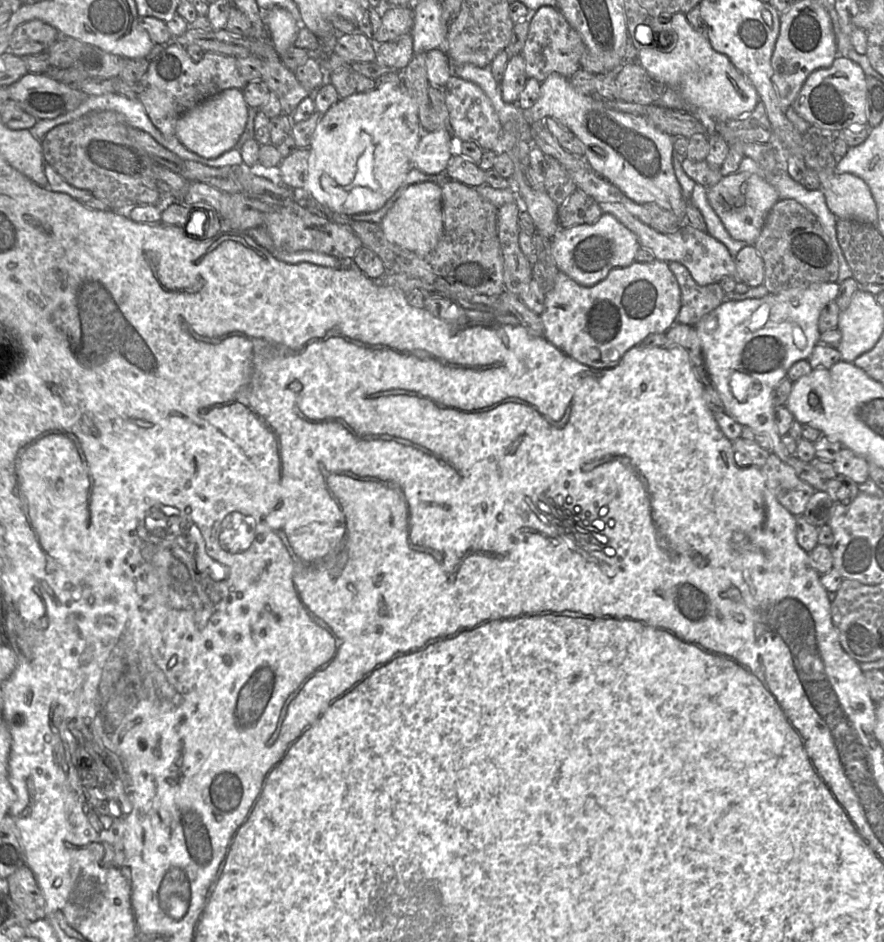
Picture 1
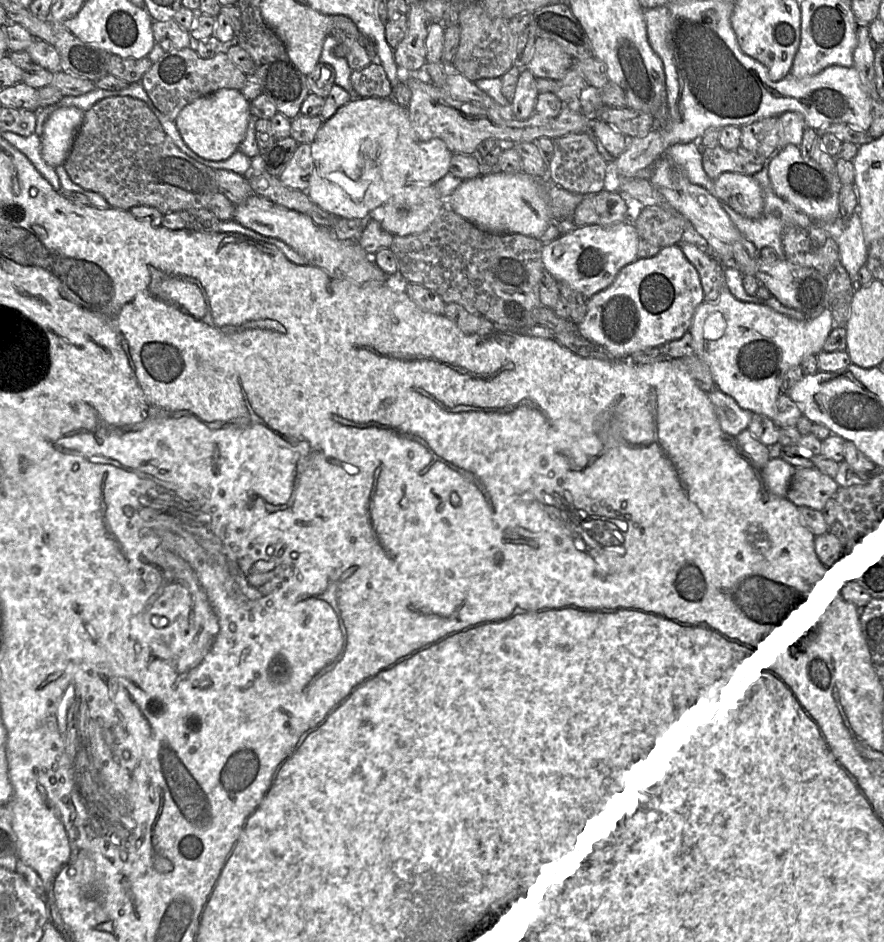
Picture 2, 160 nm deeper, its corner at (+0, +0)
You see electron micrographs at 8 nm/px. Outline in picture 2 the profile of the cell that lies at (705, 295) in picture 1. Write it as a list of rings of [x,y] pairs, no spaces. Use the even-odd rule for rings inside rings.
[[[682,240],[680,246],[685,257],[699,274],[704,294],[703,302],[718,298],[721,291],[726,287],[723,264],[693,243]]]

